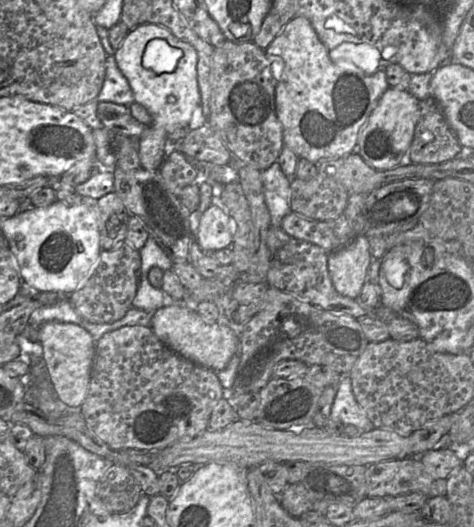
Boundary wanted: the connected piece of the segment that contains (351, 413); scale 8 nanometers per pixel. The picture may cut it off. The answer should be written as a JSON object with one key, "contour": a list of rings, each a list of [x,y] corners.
{"contour":[[[342,375],[337,385],[330,418],[341,421],[344,425],[356,426],[366,432],[375,428],[364,409],[357,402],[348,375]]]}

